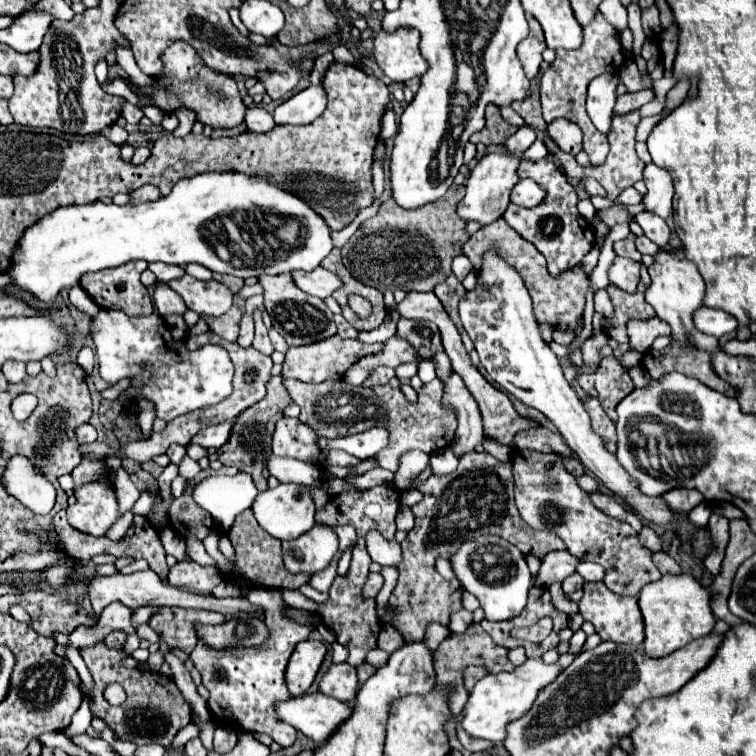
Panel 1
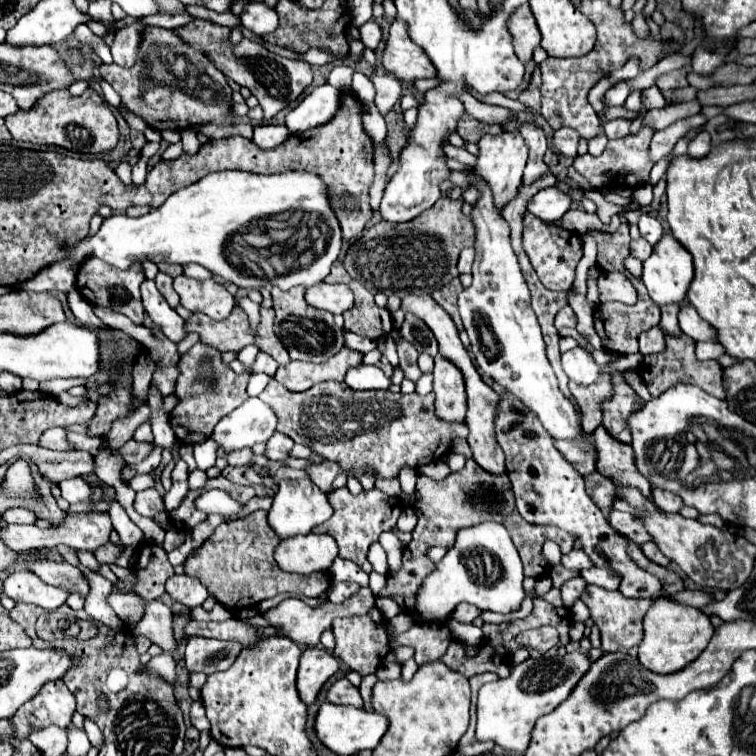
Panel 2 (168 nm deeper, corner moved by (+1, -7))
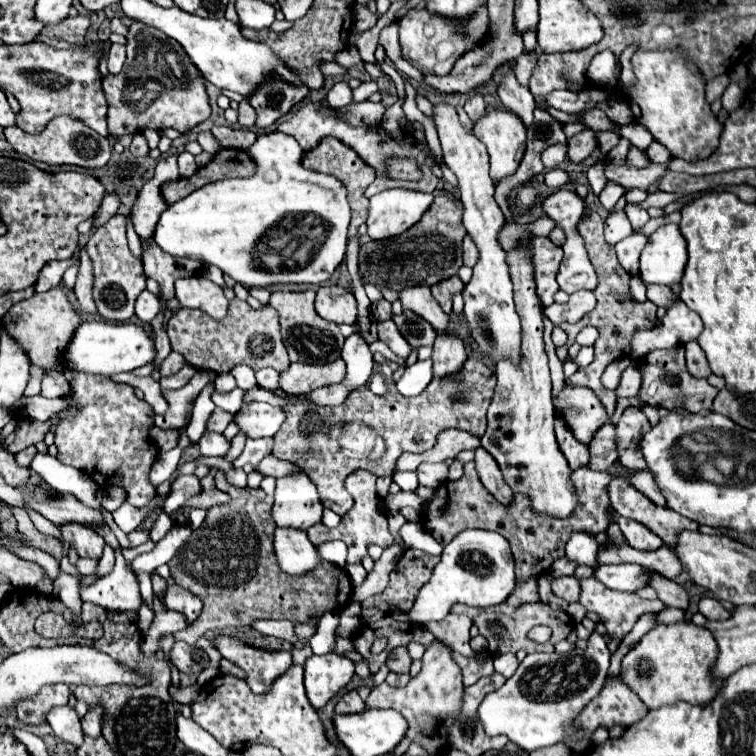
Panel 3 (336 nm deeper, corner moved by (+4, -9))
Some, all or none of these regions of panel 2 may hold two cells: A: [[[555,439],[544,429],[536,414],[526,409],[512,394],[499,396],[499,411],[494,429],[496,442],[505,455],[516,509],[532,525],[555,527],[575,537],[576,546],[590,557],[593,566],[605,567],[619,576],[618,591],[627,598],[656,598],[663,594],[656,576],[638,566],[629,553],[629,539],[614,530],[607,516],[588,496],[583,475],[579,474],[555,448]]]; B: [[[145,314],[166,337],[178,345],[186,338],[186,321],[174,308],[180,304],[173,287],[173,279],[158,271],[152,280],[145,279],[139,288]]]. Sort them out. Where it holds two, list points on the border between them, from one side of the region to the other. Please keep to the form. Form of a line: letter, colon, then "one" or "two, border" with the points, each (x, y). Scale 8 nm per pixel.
A: one
B: two, border (153, 279), (157, 291), (173, 309)

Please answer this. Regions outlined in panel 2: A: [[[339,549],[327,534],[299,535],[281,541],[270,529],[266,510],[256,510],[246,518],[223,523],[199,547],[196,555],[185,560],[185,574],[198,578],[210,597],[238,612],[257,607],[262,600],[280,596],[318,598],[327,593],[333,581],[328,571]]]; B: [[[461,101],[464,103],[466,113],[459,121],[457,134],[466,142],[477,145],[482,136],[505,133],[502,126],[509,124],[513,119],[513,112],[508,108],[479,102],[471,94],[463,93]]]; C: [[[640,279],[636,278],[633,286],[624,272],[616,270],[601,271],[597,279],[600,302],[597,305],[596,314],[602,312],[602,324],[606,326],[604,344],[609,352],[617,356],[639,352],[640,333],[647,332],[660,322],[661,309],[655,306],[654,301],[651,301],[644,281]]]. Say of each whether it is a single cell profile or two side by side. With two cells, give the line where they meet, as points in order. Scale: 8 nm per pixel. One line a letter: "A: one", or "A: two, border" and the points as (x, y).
A: two, border (280, 540), (273, 552), (273, 558), (285, 571), (301, 574), (327, 571)
B: two, border (466, 113), (484, 123), (502, 125)
C: two, border (634, 285), (636, 300), (633, 304), (622, 303), (616, 300), (599, 303)

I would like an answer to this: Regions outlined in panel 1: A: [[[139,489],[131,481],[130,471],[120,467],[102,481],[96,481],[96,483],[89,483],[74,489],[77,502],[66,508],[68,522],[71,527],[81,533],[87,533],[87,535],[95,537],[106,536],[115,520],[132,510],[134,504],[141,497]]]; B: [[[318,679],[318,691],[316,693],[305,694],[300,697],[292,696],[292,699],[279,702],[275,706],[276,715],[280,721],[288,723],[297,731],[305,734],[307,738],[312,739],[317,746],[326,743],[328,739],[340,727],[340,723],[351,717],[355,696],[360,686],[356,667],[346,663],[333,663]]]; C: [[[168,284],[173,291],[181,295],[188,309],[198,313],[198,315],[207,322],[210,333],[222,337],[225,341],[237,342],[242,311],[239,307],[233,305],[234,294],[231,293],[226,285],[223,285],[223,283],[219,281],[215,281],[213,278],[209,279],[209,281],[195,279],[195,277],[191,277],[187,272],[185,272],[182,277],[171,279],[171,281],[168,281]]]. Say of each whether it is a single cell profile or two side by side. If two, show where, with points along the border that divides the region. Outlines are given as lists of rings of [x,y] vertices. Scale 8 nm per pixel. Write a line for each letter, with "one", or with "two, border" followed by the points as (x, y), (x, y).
A: two, border (109, 476), (116, 497), (118, 516)
B: two, border (318, 690), (335, 698), (351, 704)
C: two, border (232, 304), (223, 314), (218, 316), (199, 315)

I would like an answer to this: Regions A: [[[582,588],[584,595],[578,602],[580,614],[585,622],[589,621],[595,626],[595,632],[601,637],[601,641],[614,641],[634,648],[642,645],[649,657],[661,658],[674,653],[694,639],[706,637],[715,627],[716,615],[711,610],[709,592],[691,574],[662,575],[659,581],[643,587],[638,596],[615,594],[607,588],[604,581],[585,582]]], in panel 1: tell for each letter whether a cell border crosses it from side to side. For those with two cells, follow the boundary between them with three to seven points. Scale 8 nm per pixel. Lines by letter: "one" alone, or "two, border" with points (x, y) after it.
A: two, border (638, 596), (638, 606), (643, 619), (642, 644)

